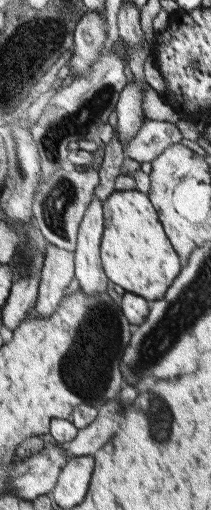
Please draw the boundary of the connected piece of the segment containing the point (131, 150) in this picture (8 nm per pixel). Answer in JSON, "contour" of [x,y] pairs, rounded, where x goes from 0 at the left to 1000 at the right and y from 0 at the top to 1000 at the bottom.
{"contour":[[[687,233],[664,259],[607,282],[588,282],[583,298],[664,320],[720,318],[863,271],[863,261],[825,239]]]}

